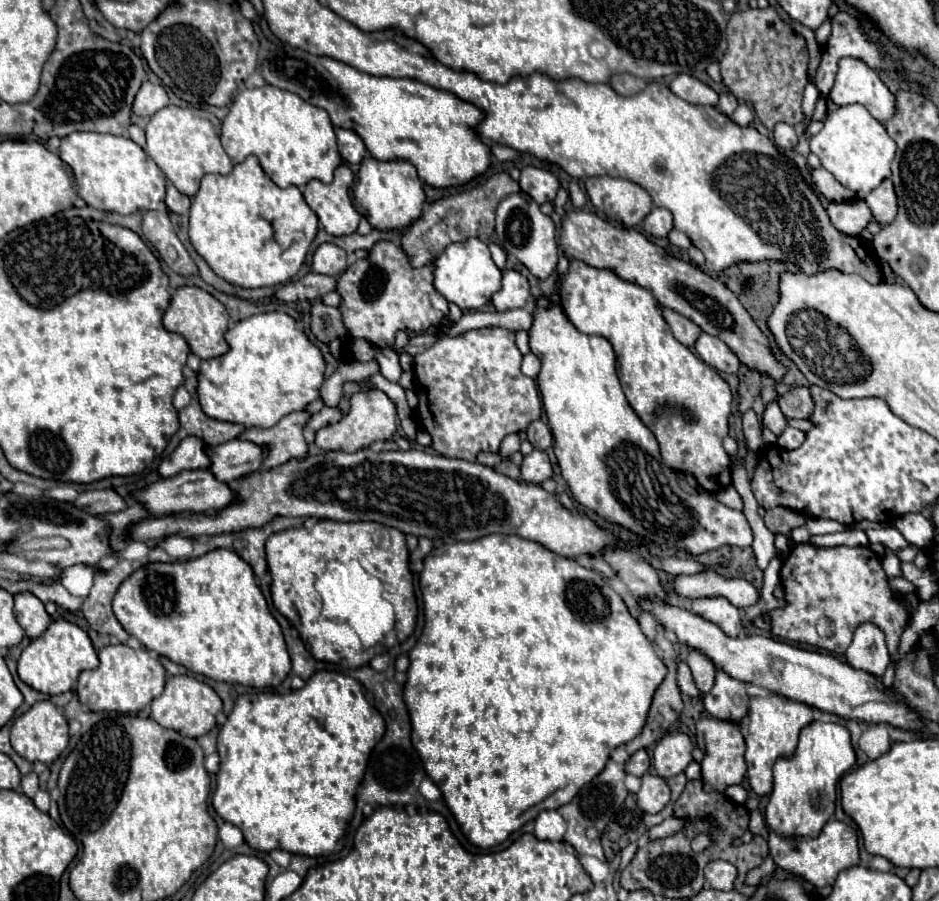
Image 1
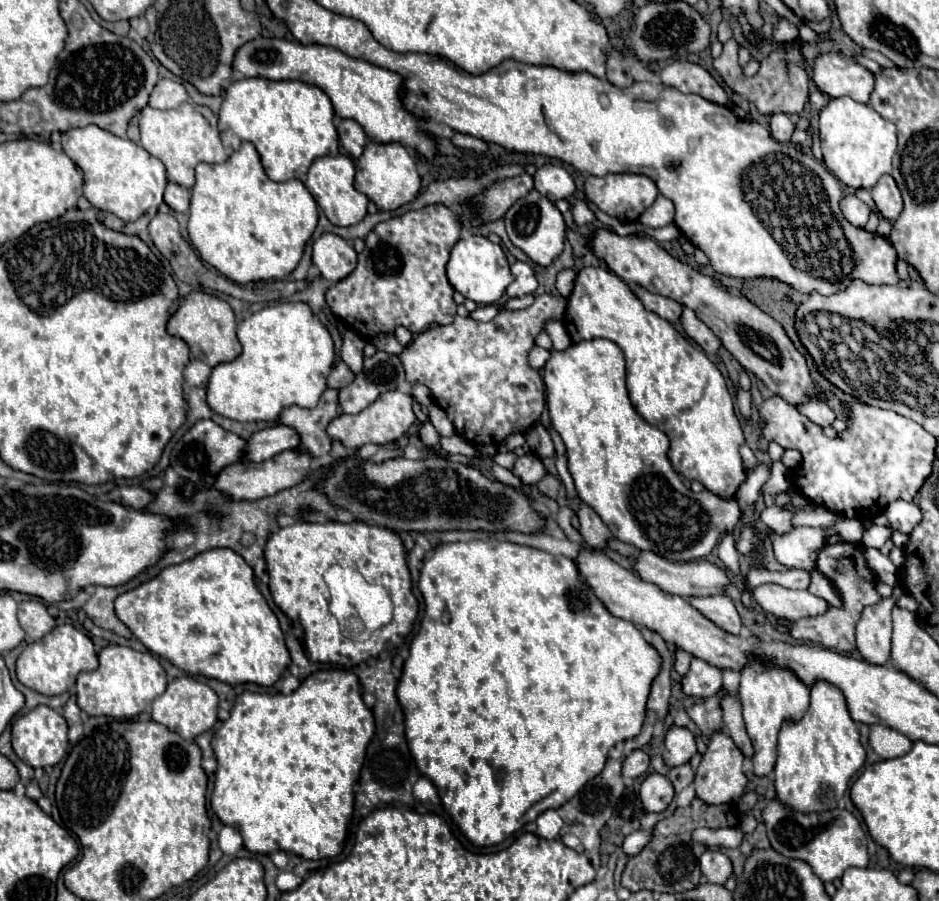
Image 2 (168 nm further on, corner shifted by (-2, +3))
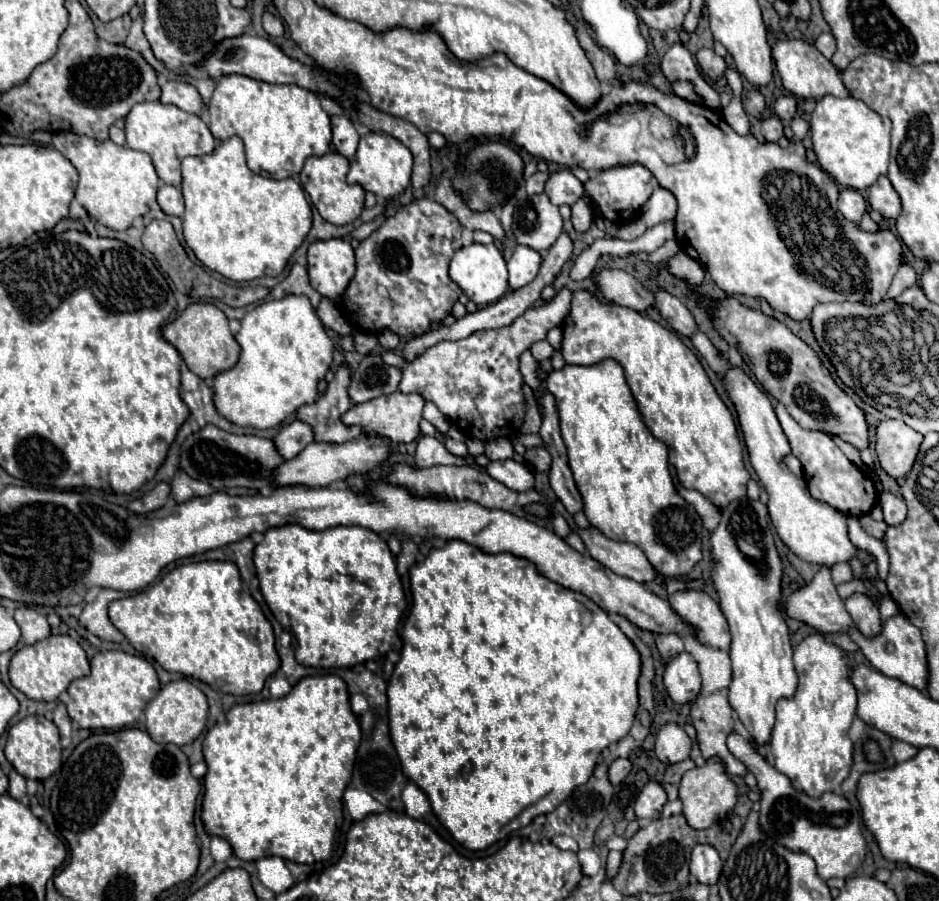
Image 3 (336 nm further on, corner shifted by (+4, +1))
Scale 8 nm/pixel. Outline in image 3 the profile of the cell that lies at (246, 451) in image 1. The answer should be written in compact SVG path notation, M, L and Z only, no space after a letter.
M294 420L278 430L278 434L272 438L278 454L288 460L294 458L304 446L312 442L312 428L300 420Z

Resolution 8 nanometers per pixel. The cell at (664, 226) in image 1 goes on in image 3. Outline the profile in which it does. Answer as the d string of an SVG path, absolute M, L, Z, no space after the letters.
M658 186L652 192L652 196L648 198L648 202L642 206L640 218L634 224L626 226L626 230L620 230L616 238L634 240L634 238L642 236L648 228L674 220L674 216L676 216L676 198L672 196L672 192Z

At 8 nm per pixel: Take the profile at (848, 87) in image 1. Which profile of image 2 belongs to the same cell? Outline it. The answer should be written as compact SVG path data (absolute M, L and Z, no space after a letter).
M826 52L816 56L812 66L812 82L830 98L850 96L862 104L868 102L874 88L872 74L864 66L854 64L854 60L842 52Z

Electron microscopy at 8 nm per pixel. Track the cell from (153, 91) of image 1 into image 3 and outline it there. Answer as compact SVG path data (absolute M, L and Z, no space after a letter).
M168 80L166 84L162 84L160 102L174 104L180 110L186 110L192 114L202 114L202 110L204 110L198 90L186 82L180 82L180 80Z

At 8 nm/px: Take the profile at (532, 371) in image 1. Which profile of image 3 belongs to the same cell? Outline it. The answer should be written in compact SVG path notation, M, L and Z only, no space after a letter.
M540 340L540 342L536 342L536 346L532 346L532 356L538 360L538 362L542 362L542 360L548 360L550 356L552 356L552 352L554 352L554 348L546 342L546 340Z

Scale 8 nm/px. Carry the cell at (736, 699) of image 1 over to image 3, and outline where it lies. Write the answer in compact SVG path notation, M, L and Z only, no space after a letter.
M738 732L728 734L728 750L756 776L758 788L762 792L760 800L760 828L778 844L792 852L804 852L814 858L818 876L828 878L848 878L854 874L866 854L866 842L862 836L860 812L850 806L850 802L840 794L824 794L820 798L808 798L792 788L790 780L770 766L764 756L754 750L754 746Z

